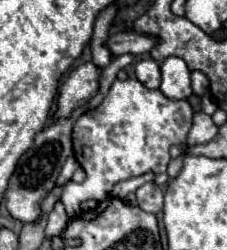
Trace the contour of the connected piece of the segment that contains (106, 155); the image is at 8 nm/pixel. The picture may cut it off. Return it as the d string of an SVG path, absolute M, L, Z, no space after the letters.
M115 79L105 101L95 107L93 111L87 111L85 117L89 117L89 129L83 129L81 117L77 119L75 127L73 127L73 151L75 151L75 159L79 161L79 165L85 169L87 177L83 183L75 183L69 181L63 189L61 195L61 203L65 205L65 211L69 217L77 217L79 215L79 203L87 201L87 199L95 199L95 201L103 201L111 195L115 183L131 179L131 177L139 177L147 171L153 173L165 173L167 171L167 163L169 163L169 147L171 145L183 145L187 141L187 133L191 129L191 121L193 121L193 109L189 105L189 101L173 101L167 99L159 89L151 91L147 87L143 87L137 79Z

